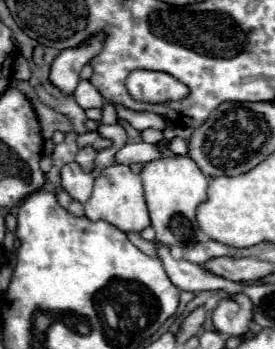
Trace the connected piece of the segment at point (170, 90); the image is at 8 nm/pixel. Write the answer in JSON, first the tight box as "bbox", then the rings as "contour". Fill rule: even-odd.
{"bbox":[126,71,188,99],"contour":[[[132,71],[126,79],[126,89],[136,99],[182,99],[188,87],[176,77],[162,71]]]}

